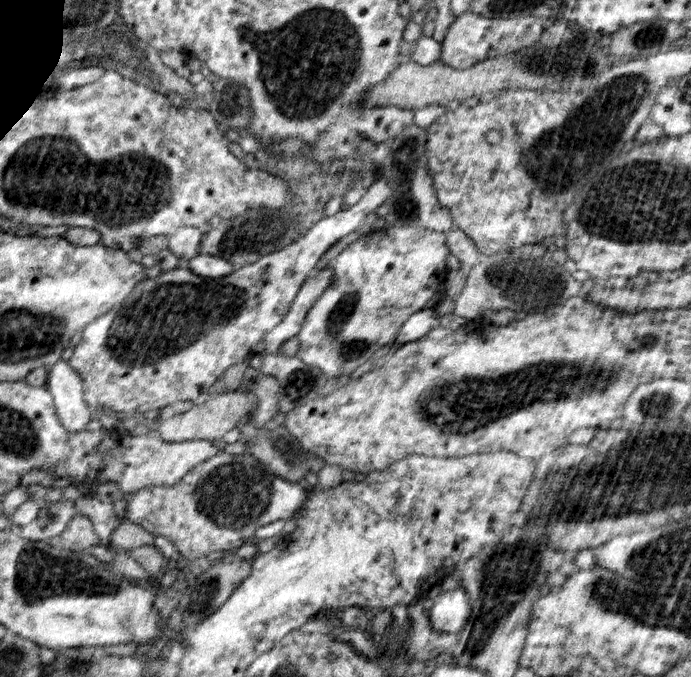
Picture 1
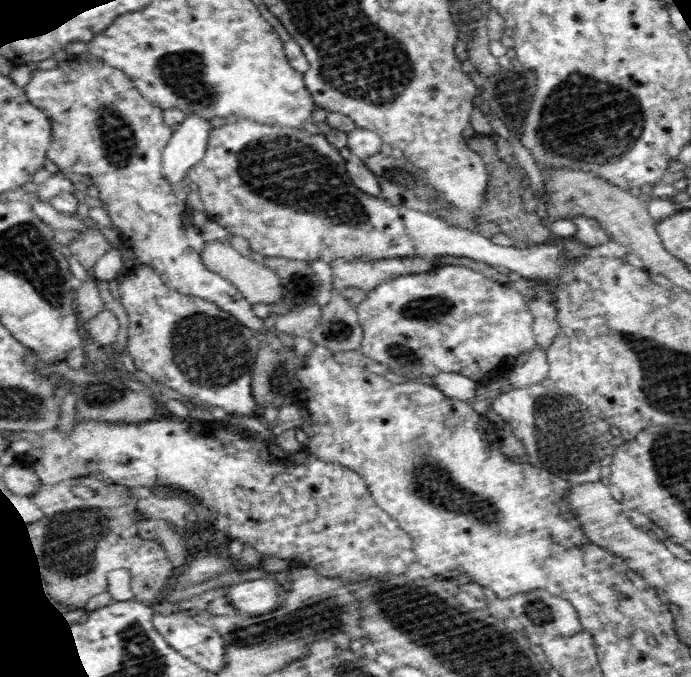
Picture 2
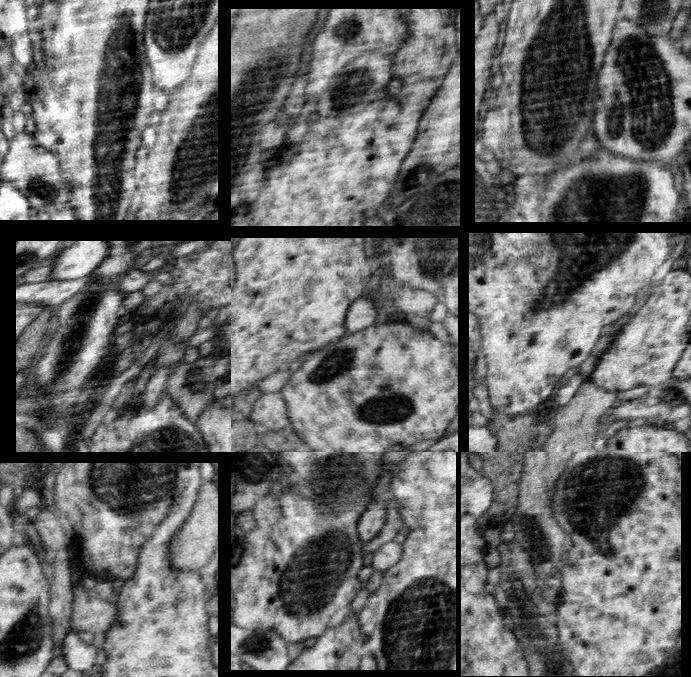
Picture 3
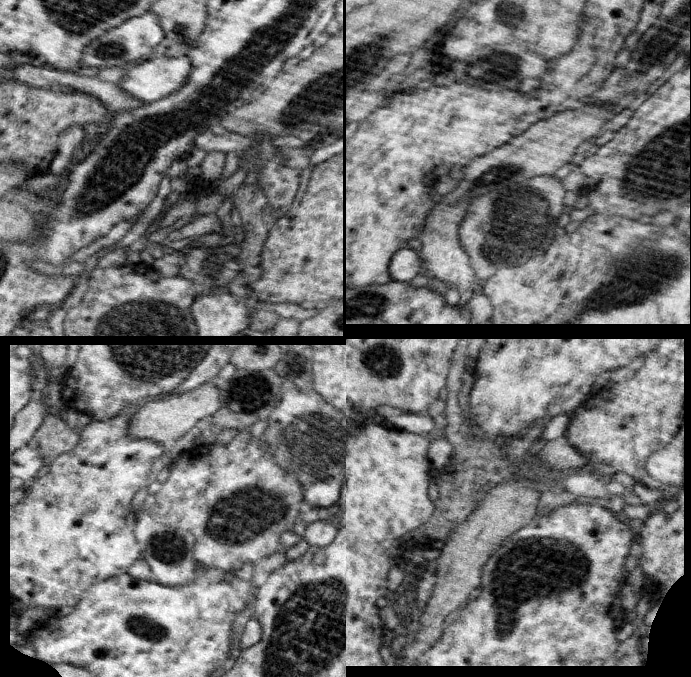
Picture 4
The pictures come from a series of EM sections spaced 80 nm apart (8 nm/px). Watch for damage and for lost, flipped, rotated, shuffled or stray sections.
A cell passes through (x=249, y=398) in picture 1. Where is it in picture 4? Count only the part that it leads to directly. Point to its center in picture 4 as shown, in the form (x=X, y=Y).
(x=163, y=422)

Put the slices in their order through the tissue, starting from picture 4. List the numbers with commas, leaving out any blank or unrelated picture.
4, 3, 2, 1

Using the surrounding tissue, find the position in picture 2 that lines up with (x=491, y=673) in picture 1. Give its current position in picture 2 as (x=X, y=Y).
(x=243, y=664)

